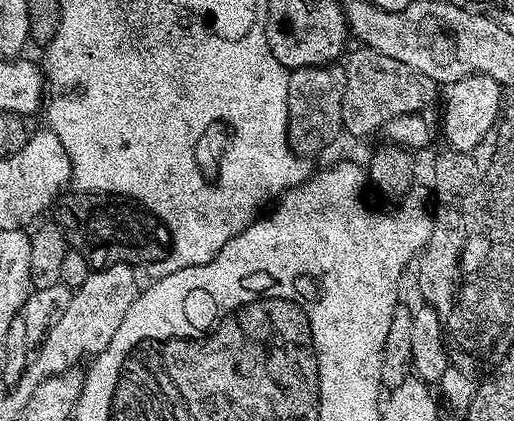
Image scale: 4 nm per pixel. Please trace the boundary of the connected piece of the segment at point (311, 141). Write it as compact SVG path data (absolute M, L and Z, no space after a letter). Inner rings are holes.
M342 65L324 67L296 67L290 71L288 81L288 129L286 137L290 140L290 149L299 157L318 155L329 143L334 143L342 130L342 106L344 105L344 85L346 84L346 68Z

